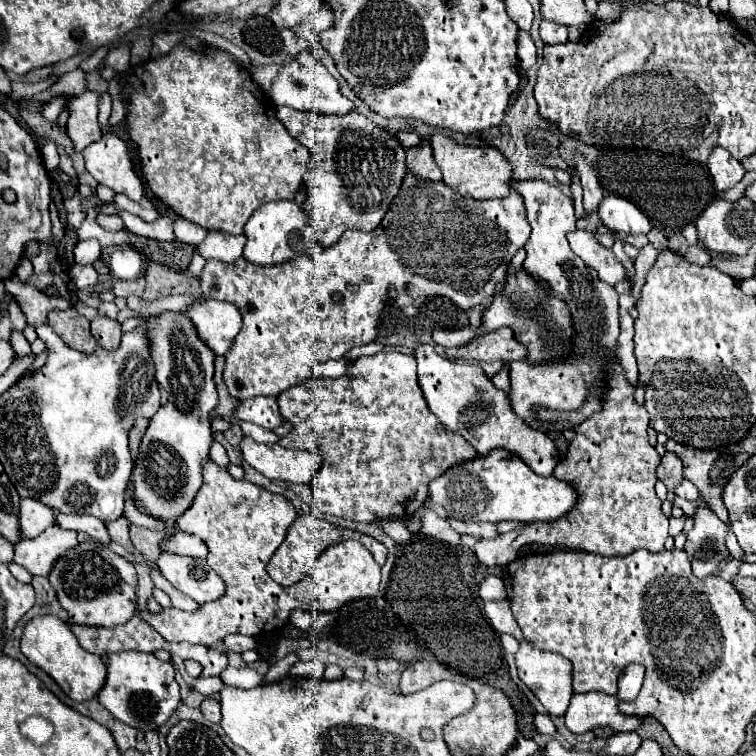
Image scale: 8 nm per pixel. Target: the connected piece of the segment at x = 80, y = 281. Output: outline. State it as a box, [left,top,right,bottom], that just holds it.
[70,264,98,288]

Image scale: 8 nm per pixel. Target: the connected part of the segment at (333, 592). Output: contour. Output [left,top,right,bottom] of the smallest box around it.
[138,460,380,646]

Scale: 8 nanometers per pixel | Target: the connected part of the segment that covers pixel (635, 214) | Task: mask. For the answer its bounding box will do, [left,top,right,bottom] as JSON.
[598,194,650,234]

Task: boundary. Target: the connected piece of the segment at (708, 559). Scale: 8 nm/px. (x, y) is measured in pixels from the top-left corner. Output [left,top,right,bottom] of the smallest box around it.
[684,498,730,578]

